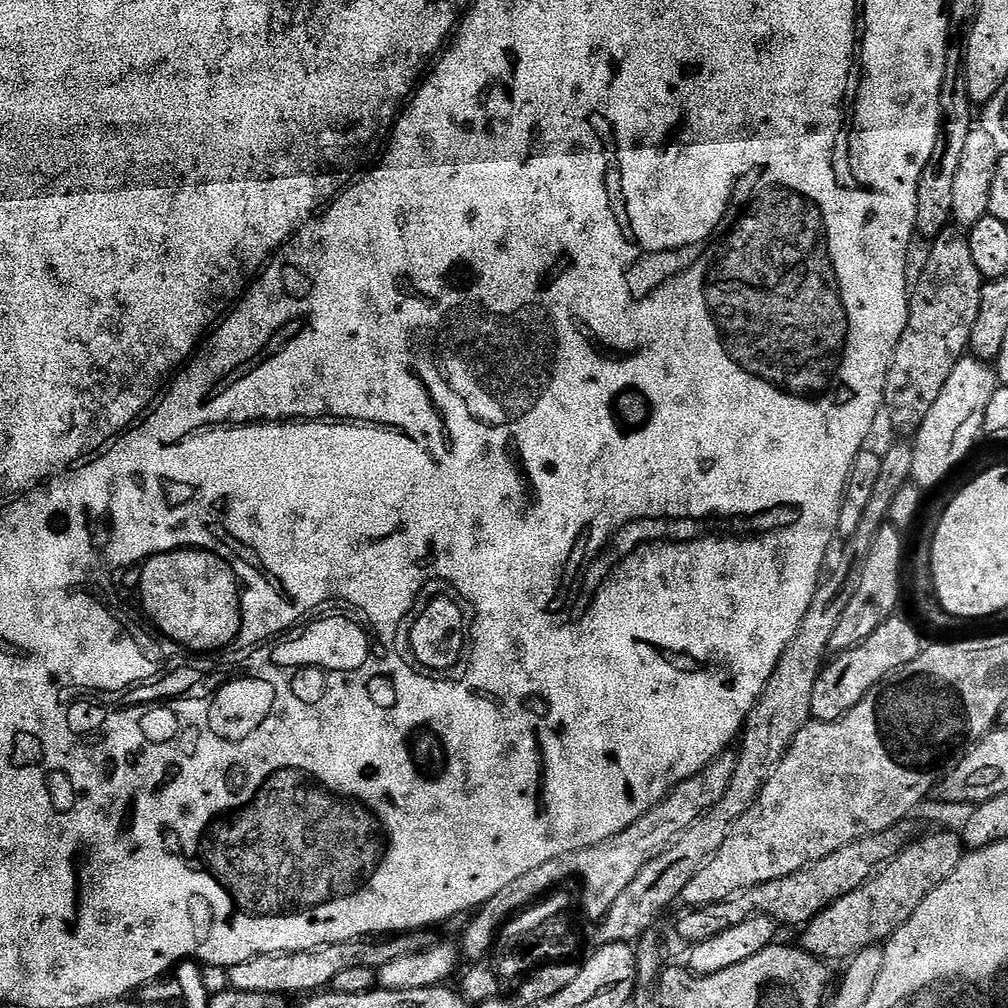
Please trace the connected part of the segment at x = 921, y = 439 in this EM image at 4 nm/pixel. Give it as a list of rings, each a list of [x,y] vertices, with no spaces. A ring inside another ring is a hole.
[[[971,354],[965,355],[958,366],[954,366],[942,394],[938,394],[938,402],[934,402],[930,414],[926,414],[926,422],[922,422],[914,437],[911,483],[915,487],[921,490],[938,487],[967,458],[976,439],[981,439],[986,406],[990,406],[990,398],[994,398],[997,387],[995,371],[985,361],[977,360]]]

